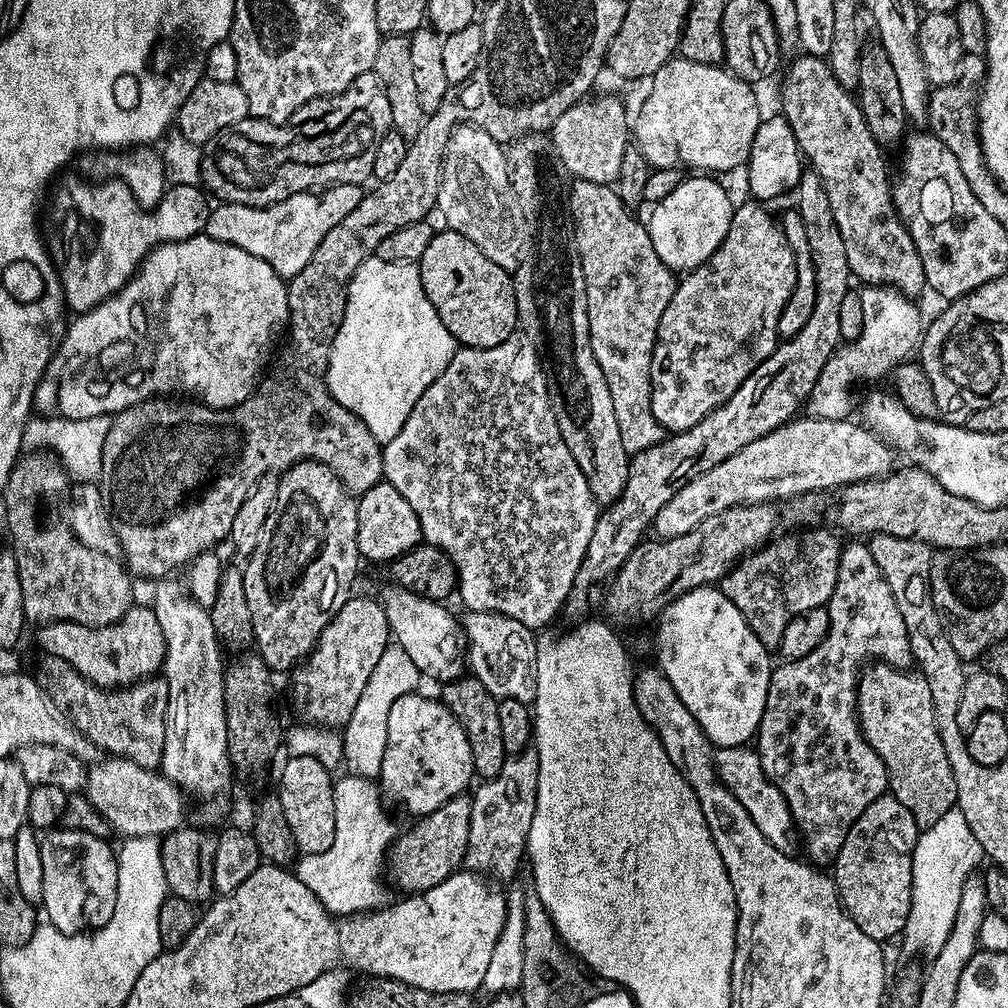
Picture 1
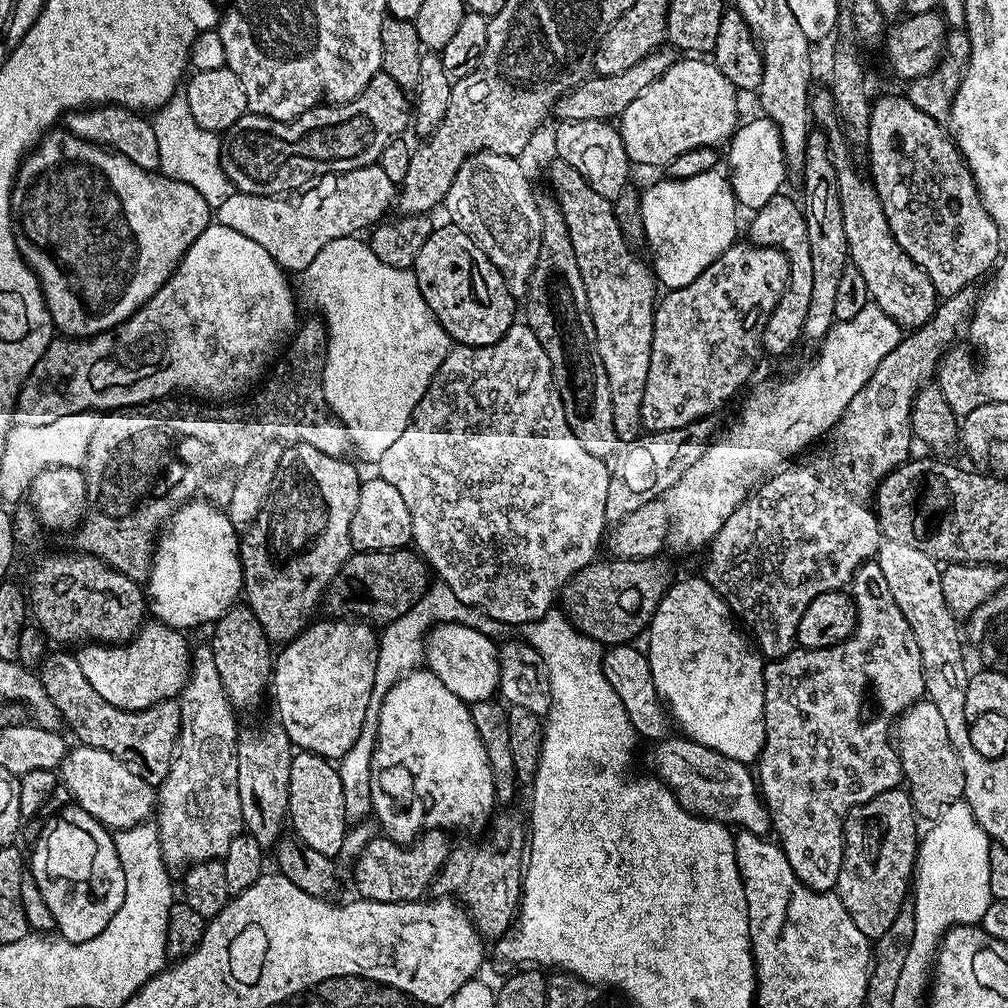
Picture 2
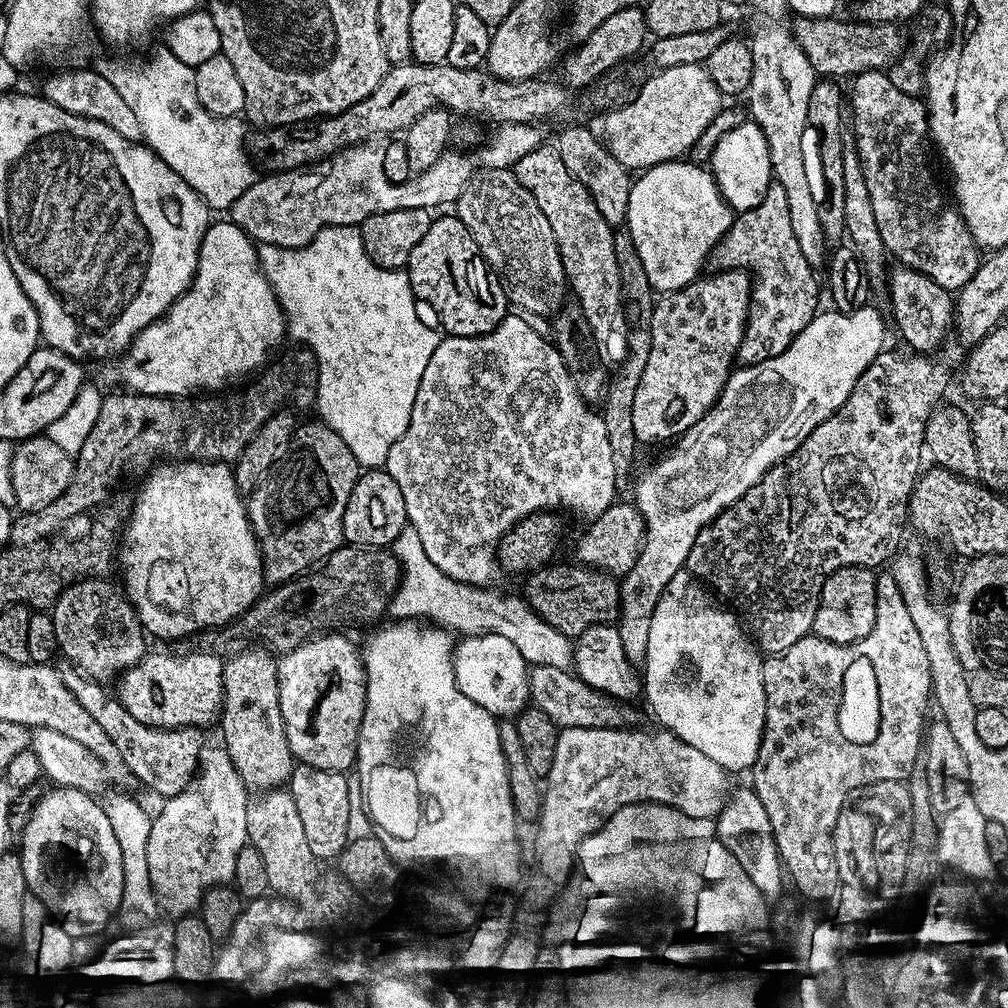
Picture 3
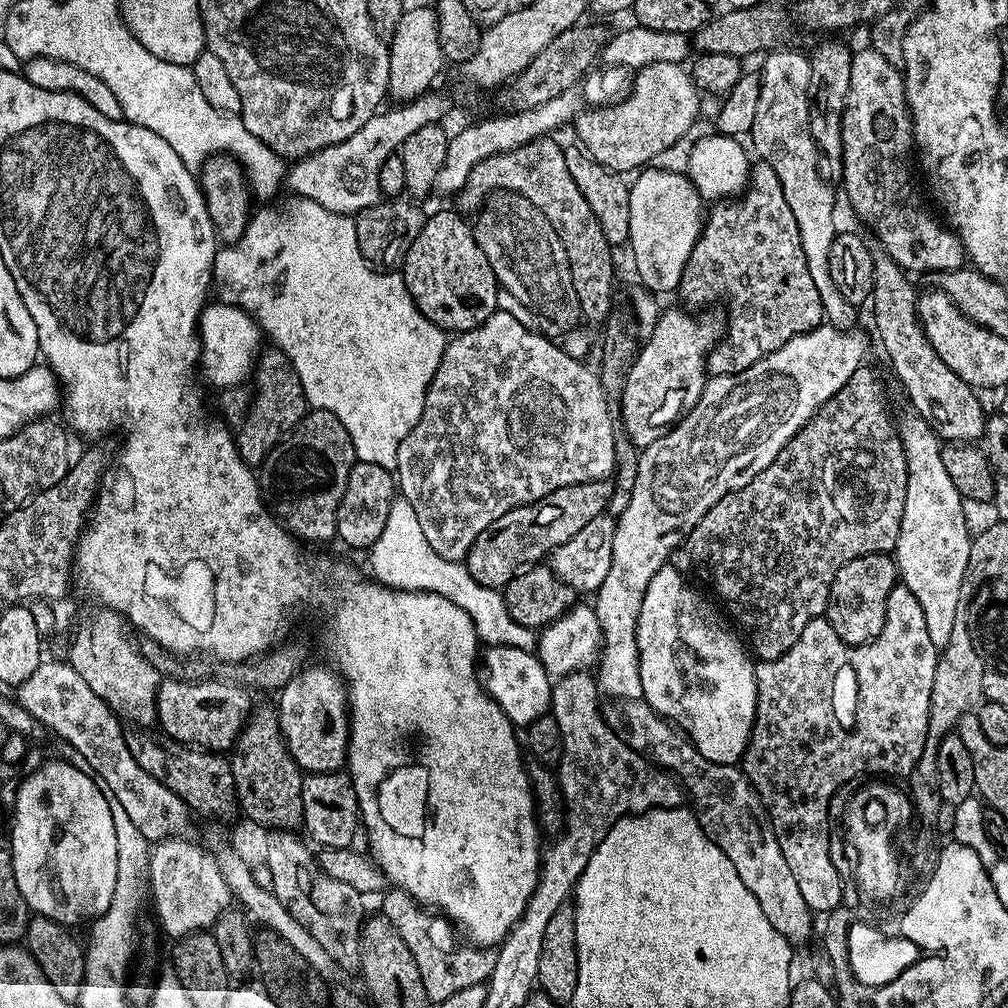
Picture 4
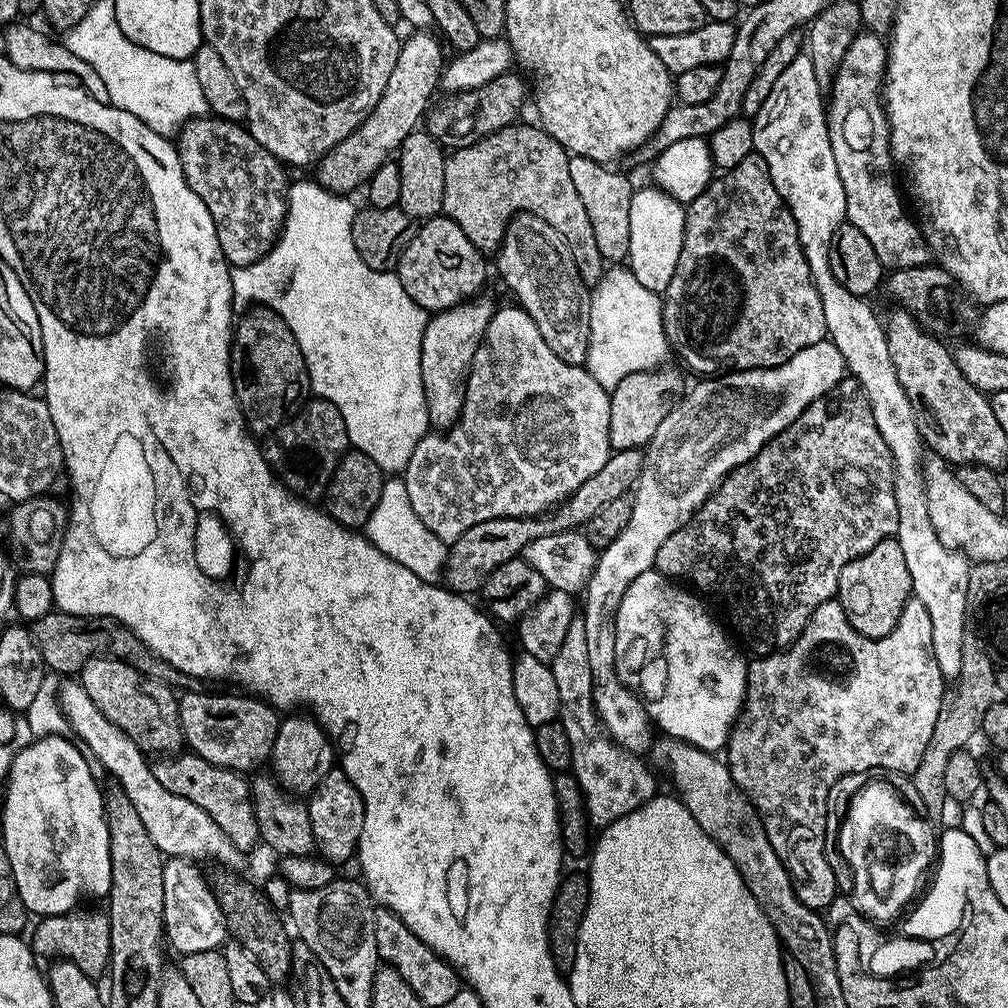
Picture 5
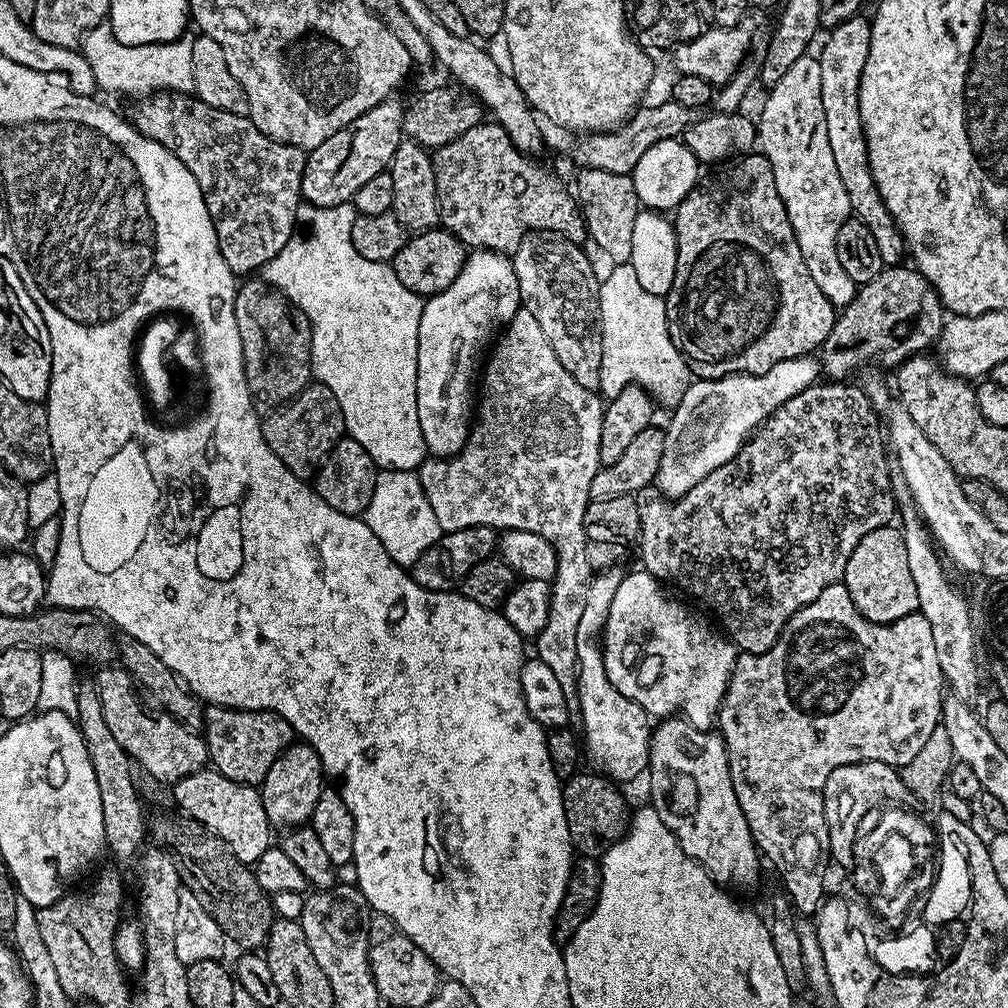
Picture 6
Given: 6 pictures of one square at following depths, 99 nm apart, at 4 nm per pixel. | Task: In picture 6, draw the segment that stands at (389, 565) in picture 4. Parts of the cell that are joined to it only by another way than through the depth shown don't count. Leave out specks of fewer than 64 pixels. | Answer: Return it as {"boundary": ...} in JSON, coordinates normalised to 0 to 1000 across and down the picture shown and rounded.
{"boundary":[[[378,467],[373,474],[371,494],[367,494],[367,502],[360,508],[359,515],[371,530],[375,530],[375,538],[383,542],[387,554],[402,562],[412,560],[424,544],[437,537],[438,531],[435,514],[431,514],[427,498],[423,498],[419,478],[412,467]]]}

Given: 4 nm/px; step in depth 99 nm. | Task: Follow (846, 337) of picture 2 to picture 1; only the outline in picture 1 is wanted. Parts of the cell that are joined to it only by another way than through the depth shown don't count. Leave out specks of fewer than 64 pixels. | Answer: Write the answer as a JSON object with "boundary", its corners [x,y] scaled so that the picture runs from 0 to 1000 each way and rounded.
{"boundary":[[[861,284],[853,290],[855,304],[857,305],[857,322],[855,331],[850,337],[838,340],[830,345],[829,350],[819,359],[808,387],[802,392],[800,405],[805,412],[812,417],[836,417],[842,412],[845,405],[845,380],[848,377],[873,377],[877,372],[884,370],[889,362],[896,361],[901,353],[910,348],[915,336],[915,320],[913,321],[913,310],[908,306],[906,299],[887,286],[876,284]]]}

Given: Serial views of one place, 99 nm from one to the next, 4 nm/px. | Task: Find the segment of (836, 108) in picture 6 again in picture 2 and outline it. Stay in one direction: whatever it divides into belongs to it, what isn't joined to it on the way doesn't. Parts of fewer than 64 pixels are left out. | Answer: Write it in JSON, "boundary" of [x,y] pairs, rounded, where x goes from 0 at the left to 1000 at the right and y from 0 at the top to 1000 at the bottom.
{"boundary":[[[893,93],[893,95],[873,96],[870,94],[868,98],[866,98],[865,108],[863,109],[863,133],[861,134],[861,142],[859,144],[859,152],[860,151],[862,167],[860,170],[863,172],[865,184],[869,186],[871,196],[875,200],[875,208],[879,212],[879,220],[883,220],[883,232],[887,232],[891,244],[895,244],[895,248],[899,252],[903,252],[903,256],[906,260],[921,273],[923,280],[929,286],[930,295],[945,294],[946,292],[950,292],[950,288],[967,283],[967,278],[970,277],[980,265],[981,269],[981,267],[989,261],[990,255],[993,253],[992,234],[994,234],[994,227],[978,212],[978,208],[972,199],[968,183],[964,179],[960,165],[952,153],[952,148],[948,146],[941,128],[938,126],[934,120],[923,117],[923,113],[915,113],[915,109],[911,109],[911,105],[907,105],[907,101],[903,101],[900,94]]]}

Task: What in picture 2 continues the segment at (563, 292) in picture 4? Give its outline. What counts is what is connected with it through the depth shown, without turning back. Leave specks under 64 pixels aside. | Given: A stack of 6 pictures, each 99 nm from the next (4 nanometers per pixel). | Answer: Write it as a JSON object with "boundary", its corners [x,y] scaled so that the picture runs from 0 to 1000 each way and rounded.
{"boundary":[[[470,151],[463,155],[450,173],[444,194],[440,197],[439,205],[444,206],[448,213],[447,221],[458,227],[484,253],[488,263],[498,272],[502,284],[509,292],[521,289],[524,273],[534,260],[534,252],[538,244],[538,228],[540,221],[532,203],[533,195],[528,194],[528,183],[522,172],[516,168],[517,160],[511,155],[499,155],[489,151]]]}

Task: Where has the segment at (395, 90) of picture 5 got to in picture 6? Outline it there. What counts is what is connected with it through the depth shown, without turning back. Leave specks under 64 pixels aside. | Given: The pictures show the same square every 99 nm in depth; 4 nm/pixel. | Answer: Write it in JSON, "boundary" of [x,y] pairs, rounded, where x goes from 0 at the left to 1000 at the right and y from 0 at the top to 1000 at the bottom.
{"boundary":[[[393,97],[383,98],[363,113],[351,117],[347,125],[339,125],[335,133],[327,133],[319,145],[309,148],[302,160],[298,186],[301,201],[311,206],[346,201],[371,173],[383,170],[399,138],[401,109],[402,104],[396,103]]]}

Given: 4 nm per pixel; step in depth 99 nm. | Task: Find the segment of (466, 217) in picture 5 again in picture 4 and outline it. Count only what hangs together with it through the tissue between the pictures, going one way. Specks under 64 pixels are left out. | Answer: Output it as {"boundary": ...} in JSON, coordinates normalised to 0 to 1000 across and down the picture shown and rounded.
{"boundary":[[[550,138],[528,139],[514,145],[513,148],[494,152],[474,161],[467,169],[460,187],[454,191],[457,202],[455,205],[475,207],[488,191],[499,188],[518,192],[518,196],[522,196],[530,205],[538,208],[550,224],[563,253],[567,265],[567,279],[573,292],[575,313],[580,318],[588,317],[595,323],[602,318],[603,313],[609,308],[609,301],[607,302],[609,246],[601,240],[601,232],[597,232],[597,224],[593,224],[589,208],[585,208],[581,196],[577,196],[577,188],[573,188],[573,185],[569,185],[569,177],[565,177],[565,169],[562,169],[560,147],[548,139]]]}

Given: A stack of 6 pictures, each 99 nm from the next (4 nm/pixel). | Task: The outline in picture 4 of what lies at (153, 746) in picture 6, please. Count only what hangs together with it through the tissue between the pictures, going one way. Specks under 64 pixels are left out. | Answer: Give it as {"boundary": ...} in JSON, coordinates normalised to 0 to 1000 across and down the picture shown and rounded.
{"boundary":[[[102,601],[92,602],[92,607],[87,607],[79,615],[79,620],[75,623],[75,628],[71,631],[71,641],[65,651],[66,658],[77,667],[82,674],[93,685],[97,690],[109,702],[109,704],[119,712],[124,719],[136,718],[136,723],[147,724],[156,717],[155,712],[155,684],[159,682],[160,670],[145,653],[141,653],[138,642],[123,628],[125,616],[119,608],[111,603]]]}

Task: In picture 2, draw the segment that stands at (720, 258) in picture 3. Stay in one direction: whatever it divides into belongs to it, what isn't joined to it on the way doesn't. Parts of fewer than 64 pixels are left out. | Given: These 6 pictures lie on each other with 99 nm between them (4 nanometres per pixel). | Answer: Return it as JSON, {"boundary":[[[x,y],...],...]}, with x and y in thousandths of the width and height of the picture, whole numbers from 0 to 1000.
{"boundary":[[[779,192],[764,196],[760,204],[756,204],[745,215],[746,223],[742,230],[745,241],[754,242],[758,246],[771,246],[782,258],[782,282],[778,286],[772,304],[764,312],[758,328],[757,348],[766,353],[774,353],[782,349],[790,340],[795,340],[800,319],[800,307],[804,304],[804,288],[808,281],[808,271],[804,260],[804,236],[800,236],[800,220],[793,201],[790,202]]]}

